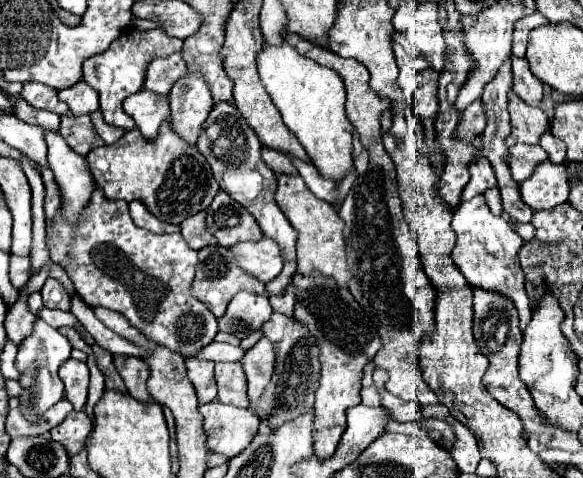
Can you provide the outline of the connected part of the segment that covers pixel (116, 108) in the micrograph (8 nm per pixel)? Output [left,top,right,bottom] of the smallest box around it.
[84,28,182,130]

